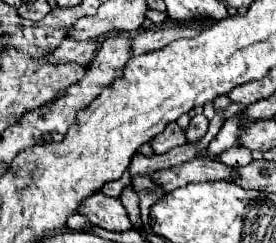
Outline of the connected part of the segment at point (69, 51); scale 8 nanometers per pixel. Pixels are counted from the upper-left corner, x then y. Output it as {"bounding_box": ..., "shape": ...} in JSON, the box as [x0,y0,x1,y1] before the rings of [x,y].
{"bounding_box":[43,38,103,66],"shape":[[[65,38],[59,48],[55,48],[51,54],[47,54],[43,58],[43,62],[47,64],[67,64],[67,62],[75,62],[81,66],[87,66],[91,62],[91,58],[97,52],[97,46],[101,44],[103,38],[95,38],[95,40],[87,40],[87,42],[77,42],[73,38]]]}

